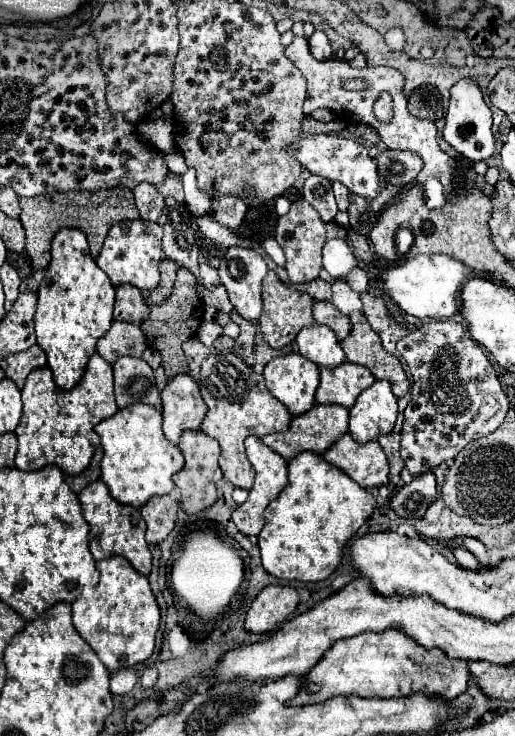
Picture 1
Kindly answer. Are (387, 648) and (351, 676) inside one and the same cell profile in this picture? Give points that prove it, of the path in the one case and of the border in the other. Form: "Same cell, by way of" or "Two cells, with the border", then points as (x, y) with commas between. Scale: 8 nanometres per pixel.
Same cell, by way of (368, 665)

